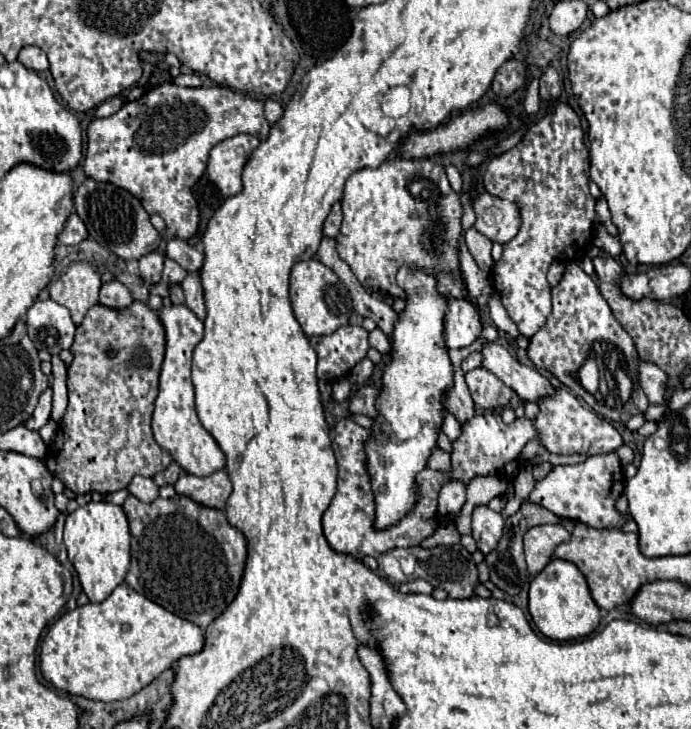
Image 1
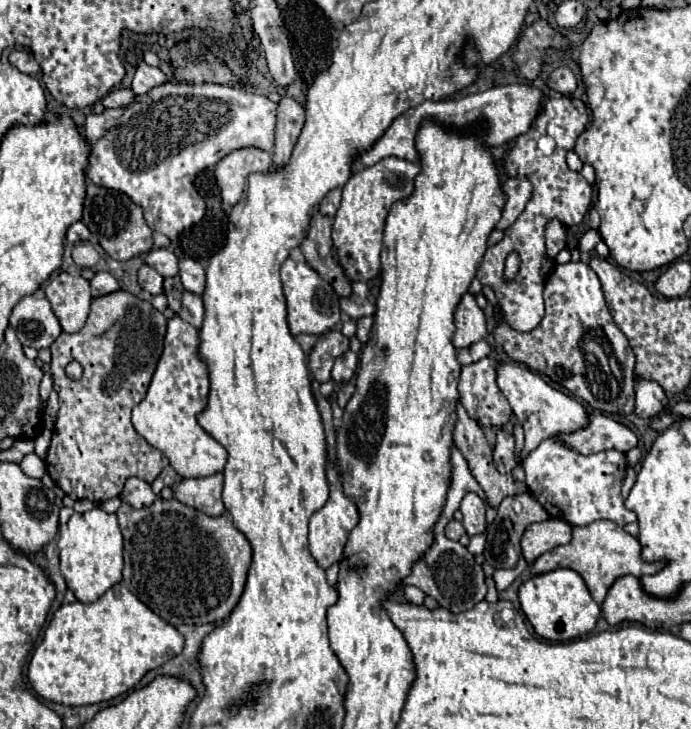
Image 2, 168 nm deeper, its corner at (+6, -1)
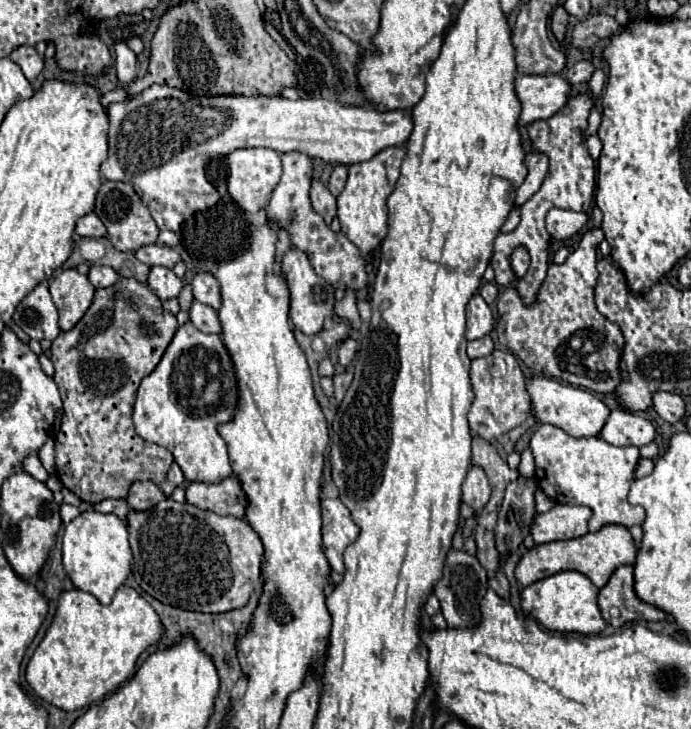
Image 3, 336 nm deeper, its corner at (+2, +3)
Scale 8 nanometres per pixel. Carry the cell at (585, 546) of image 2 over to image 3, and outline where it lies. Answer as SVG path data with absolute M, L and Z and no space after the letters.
M608 524L608 526L602 526L598 532L588 532L580 538L534 546L520 558L520 564L516 568L516 578L520 586L528 586L532 582L538 582L562 570L578 570L584 576L588 576L596 588L602 588L618 566L634 564L636 556L638 556L638 546L630 530L620 524Z

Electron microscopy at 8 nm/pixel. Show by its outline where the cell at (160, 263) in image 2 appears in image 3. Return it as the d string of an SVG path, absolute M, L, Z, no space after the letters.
M150 244L150 246L142 246L140 250L136 250L136 258L148 266L164 266L164 268L174 268L182 258L174 248L168 246L158 246L158 244Z

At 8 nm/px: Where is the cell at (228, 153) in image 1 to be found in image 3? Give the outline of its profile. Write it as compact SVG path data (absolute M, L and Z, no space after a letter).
M242 148L234 150L228 156L228 192L234 202L245 211L247 220L254 225L264 224L266 221L266 204L268 198L278 184L282 174L280 156L268 148Z

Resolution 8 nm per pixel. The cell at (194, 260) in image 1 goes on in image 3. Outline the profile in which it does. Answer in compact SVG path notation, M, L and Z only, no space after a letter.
M206 270L196 272L192 278L192 292L198 302L208 304L216 310L220 308L220 286L218 286L218 280L214 278L214 274L210 274Z

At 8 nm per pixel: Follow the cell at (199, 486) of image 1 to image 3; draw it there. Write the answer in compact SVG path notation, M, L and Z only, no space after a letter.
M228 476L216 484L190 482L186 488L186 502L202 510L212 510L216 514L230 514L236 518L244 518L246 510L246 494L242 492L234 476Z

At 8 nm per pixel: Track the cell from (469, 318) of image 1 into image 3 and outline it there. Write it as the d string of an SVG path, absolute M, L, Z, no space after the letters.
M474 294L466 306L466 338L476 340L490 334L494 328L494 318L490 306L480 294Z

